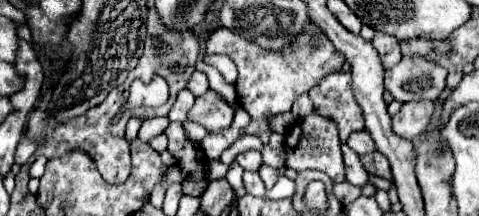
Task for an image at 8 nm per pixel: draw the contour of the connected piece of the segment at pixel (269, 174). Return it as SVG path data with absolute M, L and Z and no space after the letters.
M263 164L260 167L260 179L264 181L264 185L270 189L276 183L279 177L279 172L276 168Z

